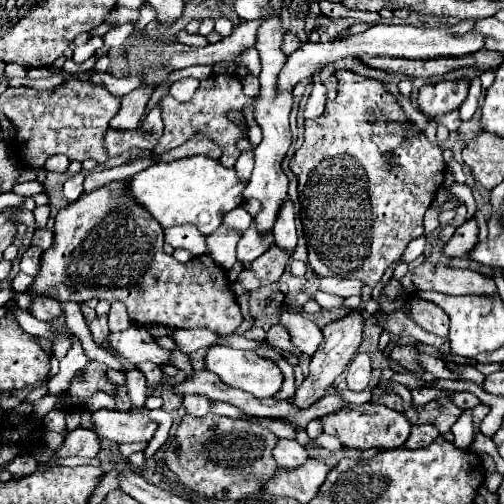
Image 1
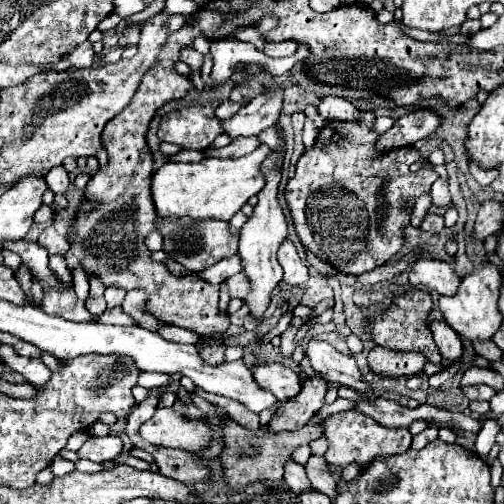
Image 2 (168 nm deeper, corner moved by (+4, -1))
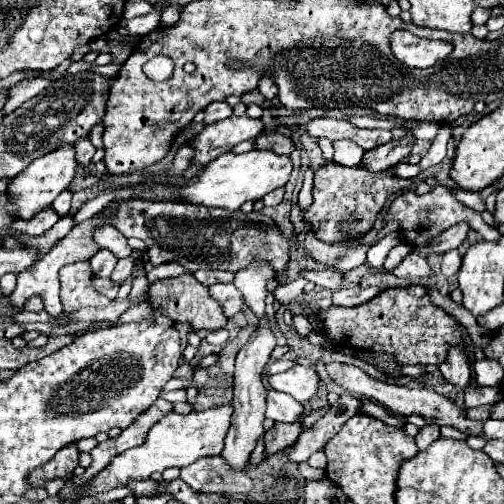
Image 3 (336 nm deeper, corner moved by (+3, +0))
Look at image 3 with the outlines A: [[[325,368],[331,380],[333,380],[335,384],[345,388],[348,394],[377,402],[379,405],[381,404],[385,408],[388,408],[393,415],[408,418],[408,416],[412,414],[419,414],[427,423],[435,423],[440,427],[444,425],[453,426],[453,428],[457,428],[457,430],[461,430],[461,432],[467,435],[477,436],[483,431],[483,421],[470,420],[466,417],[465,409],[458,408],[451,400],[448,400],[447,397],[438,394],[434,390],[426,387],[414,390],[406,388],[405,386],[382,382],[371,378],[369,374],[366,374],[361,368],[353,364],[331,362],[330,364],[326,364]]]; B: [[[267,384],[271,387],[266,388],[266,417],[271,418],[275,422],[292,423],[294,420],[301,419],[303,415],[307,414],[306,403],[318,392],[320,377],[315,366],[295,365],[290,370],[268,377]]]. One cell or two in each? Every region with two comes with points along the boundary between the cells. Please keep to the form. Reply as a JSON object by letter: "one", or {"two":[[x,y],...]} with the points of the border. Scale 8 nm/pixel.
{"A":"one","B":{"two":[[270,388],[283,391],[305,405]]}}

